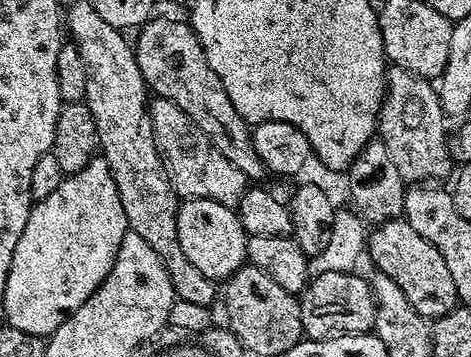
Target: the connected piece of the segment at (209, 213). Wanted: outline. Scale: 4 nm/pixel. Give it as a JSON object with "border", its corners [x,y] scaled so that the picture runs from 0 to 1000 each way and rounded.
{"border":[[[399,555],[382,563],[376,594],[376,672],[408,739],[459,796],[490,779],[524,734],[527,655],[512,627],[505,597],[461,560]]]}

